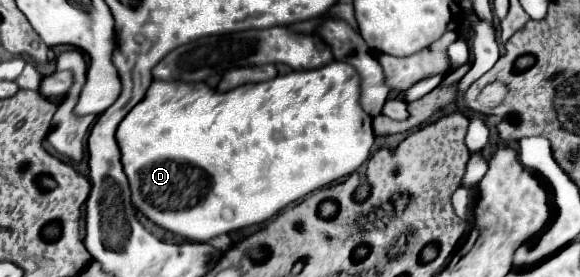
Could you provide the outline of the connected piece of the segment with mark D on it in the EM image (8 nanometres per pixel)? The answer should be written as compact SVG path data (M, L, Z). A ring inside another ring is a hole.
M333 60L331 64L317 68L317 70L305 70L305 72L293 70L289 74L277 76L269 82L239 86L237 90L223 92L223 94L215 92L205 82L153 80L145 98L125 116L125 120L121 120L121 124L117 128L117 144L121 150L121 162L123 162L125 174L131 184L131 200L149 220L153 220L161 228L175 232L177 236L183 236L193 242L205 242L213 236L227 234L231 230L239 230L239 228L269 220L273 214L277 214L287 204L303 198L305 194L309 194L325 184L331 184L343 176L353 174L361 164L367 162L375 136L373 136L373 128L371 128L371 116L365 114L365 110L361 108L359 96L361 96L361 76L357 74L357 70L353 70L351 64L337 62L337 60Z

